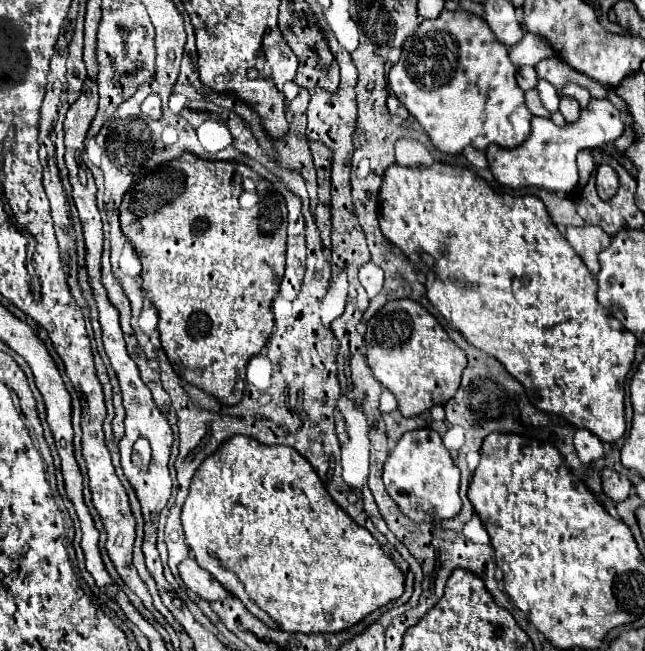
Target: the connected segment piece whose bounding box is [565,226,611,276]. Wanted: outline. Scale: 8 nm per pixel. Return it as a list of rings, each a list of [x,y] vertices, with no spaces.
[[[569,226],[565,238],[571,244],[571,248],[583,258],[589,272],[597,276],[599,272],[597,256],[601,250],[609,246],[611,238],[599,226]]]

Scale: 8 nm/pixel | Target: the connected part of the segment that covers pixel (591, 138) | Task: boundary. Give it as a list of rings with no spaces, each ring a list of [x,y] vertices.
[[[591,98],[589,106],[581,110],[577,122],[567,126],[557,126],[551,118],[531,118],[531,134],[517,148],[501,148],[491,144],[485,154],[489,168],[499,184],[509,188],[525,188],[539,186],[551,192],[571,192],[577,186],[577,164],[575,156],[585,146],[603,146],[607,142],[615,142],[623,134],[621,112],[609,102],[601,98]]]

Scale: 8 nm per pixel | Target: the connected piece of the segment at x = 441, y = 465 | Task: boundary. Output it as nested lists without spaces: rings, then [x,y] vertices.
[[[421,428],[403,434],[383,468],[387,494],[401,508],[401,512],[415,522],[437,522],[453,518],[461,510],[459,478],[459,468],[453,464],[449,450],[443,446],[441,436],[433,428]]]

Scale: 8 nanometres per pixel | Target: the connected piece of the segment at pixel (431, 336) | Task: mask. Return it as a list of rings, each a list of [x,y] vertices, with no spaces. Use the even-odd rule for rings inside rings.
[[[411,298],[387,302],[367,322],[365,344],[371,372],[387,390],[395,394],[403,416],[417,416],[451,400],[467,366],[465,352],[449,338],[437,318]]]

